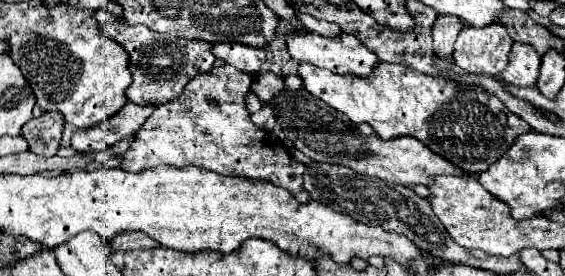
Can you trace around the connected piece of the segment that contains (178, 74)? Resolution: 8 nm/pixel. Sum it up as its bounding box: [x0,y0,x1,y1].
[102,22,216,104]

